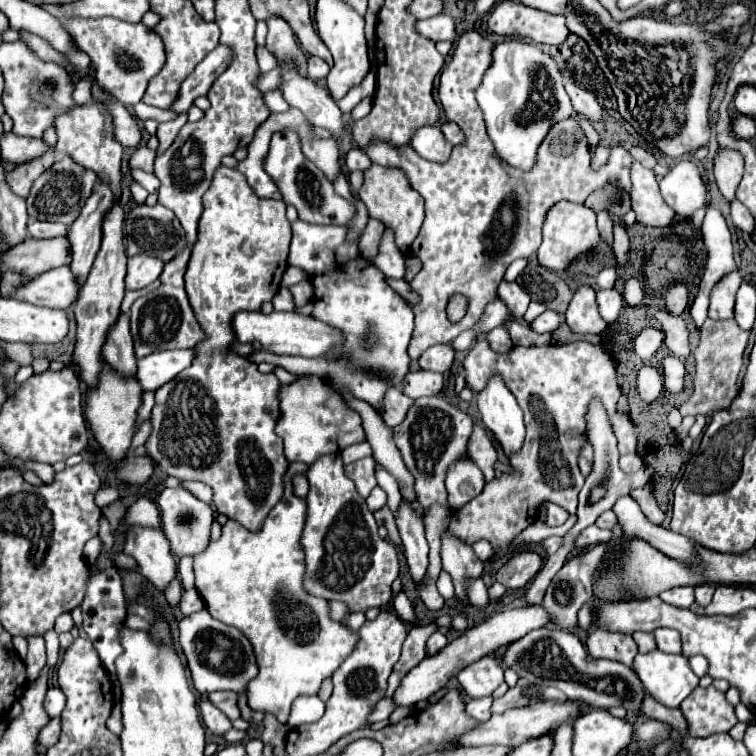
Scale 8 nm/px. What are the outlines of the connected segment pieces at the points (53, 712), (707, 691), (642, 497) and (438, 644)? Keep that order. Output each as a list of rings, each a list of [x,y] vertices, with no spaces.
[[[49,686],[43,706],[45,706],[49,716],[59,716],[61,710],[65,708],[65,694],[63,694],[63,690],[59,686]]]
[[[713,686],[709,688],[695,688],[683,702],[681,702],[681,712],[685,714],[689,722],[689,736],[693,738],[705,738],[717,732],[729,732],[737,724],[737,716],[733,706],[725,700],[725,694],[715,690]]]
[[[635,488],[635,490],[633,490],[633,500],[641,506],[643,514],[645,514],[653,524],[661,524],[661,522],[663,522],[665,514],[663,514],[661,508],[657,506],[657,500],[655,500],[655,496],[653,496],[651,492],[647,492],[647,490],[643,490],[643,488]]]
[[[439,630],[433,632],[431,638],[427,640],[427,654],[437,654],[445,644],[447,644],[447,636],[443,636]]]

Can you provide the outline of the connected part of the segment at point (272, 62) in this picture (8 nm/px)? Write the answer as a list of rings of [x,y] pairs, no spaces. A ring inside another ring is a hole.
[[[256,48],[256,58],[261,72],[268,72],[278,66],[277,59],[265,48]]]

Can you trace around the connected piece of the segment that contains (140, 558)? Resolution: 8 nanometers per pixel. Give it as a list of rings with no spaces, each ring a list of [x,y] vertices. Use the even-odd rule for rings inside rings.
[[[131,526],[123,552],[137,560],[139,572],[159,592],[165,592],[167,586],[177,578],[177,560],[171,554],[169,540],[165,538],[163,530]]]

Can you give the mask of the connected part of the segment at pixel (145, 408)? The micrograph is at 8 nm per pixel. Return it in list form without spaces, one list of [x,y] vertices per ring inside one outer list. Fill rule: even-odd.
[[[145,392],[145,394],[143,394],[143,406],[139,408],[139,410],[141,410],[141,412],[139,412],[141,416],[137,418],[137,422],[135,425],[135,433],[139,429],[141,422],[149,418],[149,414],[151,414],[151,408],[153,408],[153,394],[149,394],[149,392]]]

